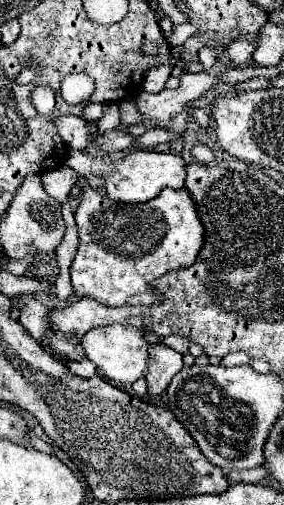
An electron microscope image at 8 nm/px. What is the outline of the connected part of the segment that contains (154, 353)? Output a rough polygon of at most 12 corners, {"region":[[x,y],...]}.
{"region":[[154,344],[148,356],[148,392],[162,396],[184,368],[182,354]]}

